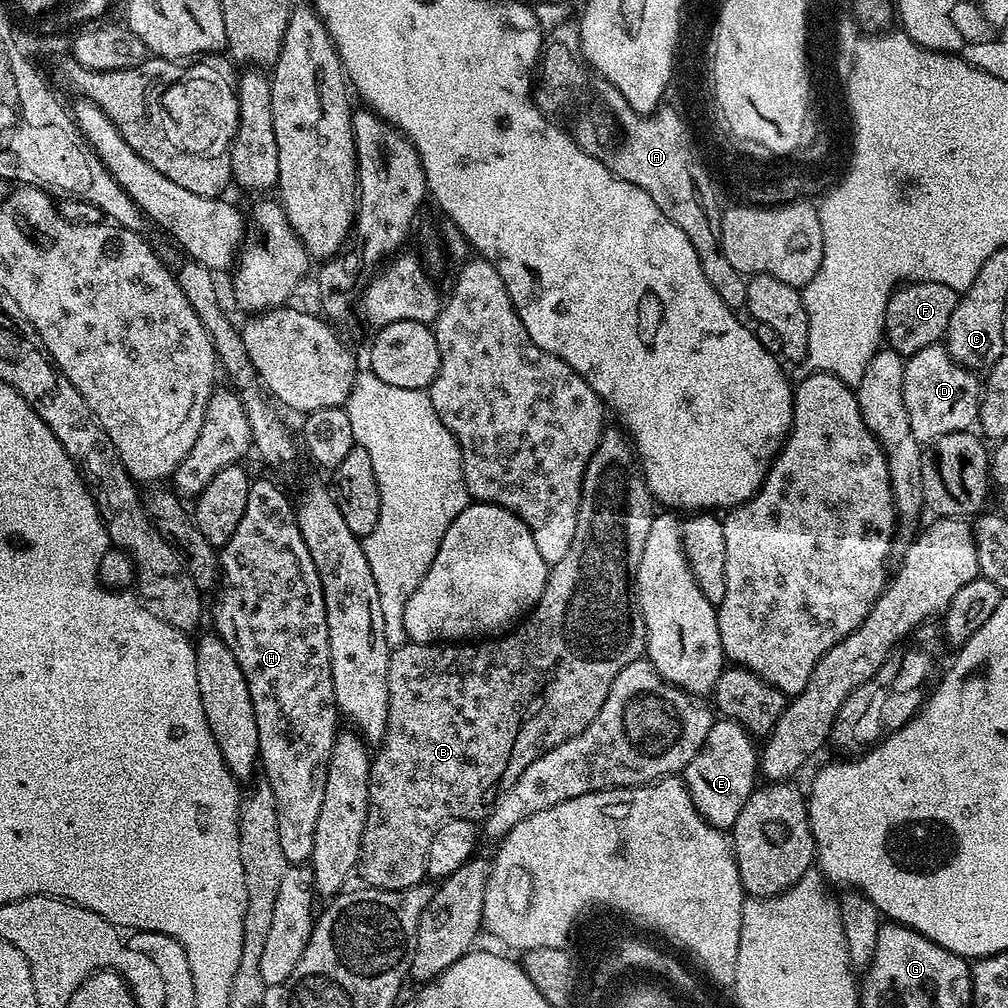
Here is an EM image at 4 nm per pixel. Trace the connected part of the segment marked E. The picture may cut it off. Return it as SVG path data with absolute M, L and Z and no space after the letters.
M727 718L717 719L710 726L710 734L706 734L704 747L684 767L682 779L698 814L705 822L721 830L731 829L753 789L757 787L758 748L752 743L752 733L738 722Z

